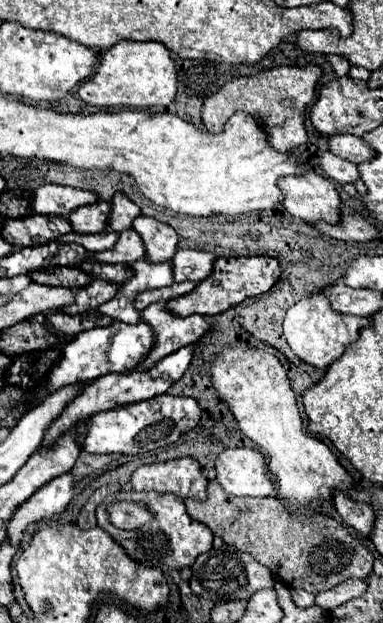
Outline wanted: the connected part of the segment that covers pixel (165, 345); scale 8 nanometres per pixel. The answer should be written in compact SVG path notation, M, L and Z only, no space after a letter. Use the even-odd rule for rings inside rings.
M153 303L141 311L141 319L149 321L149 325L153 325L153 333L157 333L157 349L149 353L149 361L145 361L145 365L137 365L137 371L145 371L173 351L197 343L209 329L201 315L189 315L183 319L171 315L165 305L167 303Z

